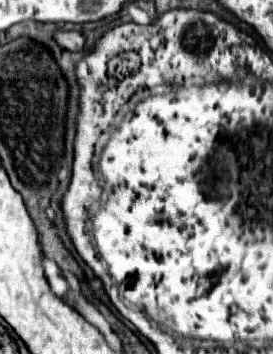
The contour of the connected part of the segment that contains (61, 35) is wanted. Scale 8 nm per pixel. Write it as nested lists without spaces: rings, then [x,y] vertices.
[[[57,30],[53,34],[53,40],[65,50],[81,50],[83,44],[85,44],[85,36],[81,32],[75,32],[75,30],[71,30],[71,32]]]

